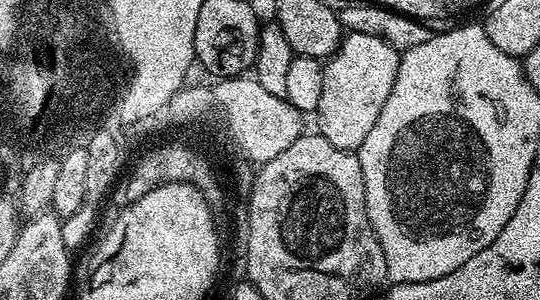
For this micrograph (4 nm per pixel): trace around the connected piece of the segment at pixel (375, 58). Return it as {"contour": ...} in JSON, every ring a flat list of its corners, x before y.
{"contour":[[352,31,344,34,343,42,335,54,326,60,323,68,321,101,317,112,318,134,323,135,329,145,358,152,373,125,377,125,377,117,393,89,393,81,397,81,399,56,400,52,393,45,381,41,381,37,369,37,369,33]]}

